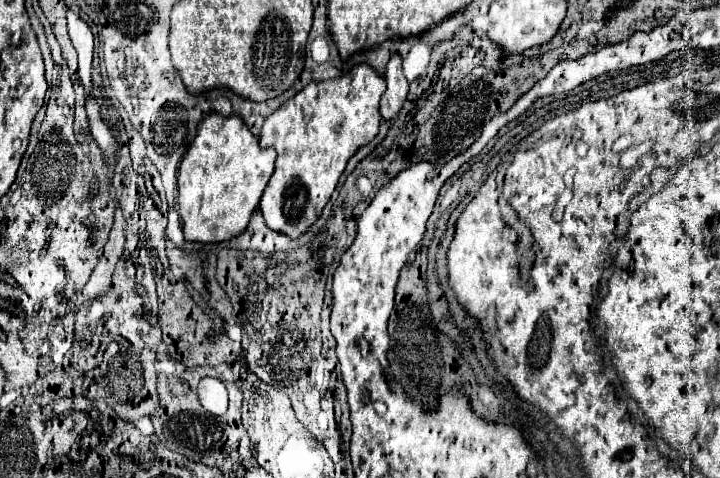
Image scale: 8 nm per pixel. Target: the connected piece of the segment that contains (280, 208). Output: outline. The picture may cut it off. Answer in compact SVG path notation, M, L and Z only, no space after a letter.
M358 64L346 76L326 82L308 82L296 96L292 96L266 118L260 132L260 146L272 146L278 152L276 170L260 200L260 212L264 214L268 228L284 232L290 238L298 238L316 222L336 188L338 178L346 168L346 162L360 146L368 144L378 134L378 102L384 90L384 78L370 64Z

